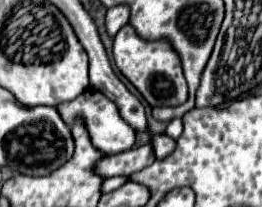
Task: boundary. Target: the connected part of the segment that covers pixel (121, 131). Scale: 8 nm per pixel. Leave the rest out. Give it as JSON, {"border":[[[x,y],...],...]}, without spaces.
{"border":[[[84,91],[76,99],[60,103],[58,111],[60,111],[60,115],[66,123],[72,123],[76,117],[82,117],[86,121],[86,127],[88,127],[88,133],[90,133],[90,139],[92,139],[94,147],[100,149],[106,155],[128,151],[134,145],[134,137],[136,137],[134,129],[120,117],[116,105],[110,99],[106,99],[100,91]]]}

